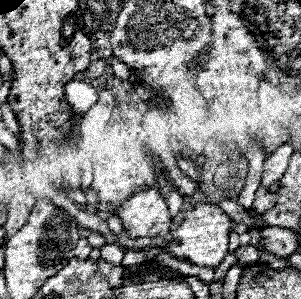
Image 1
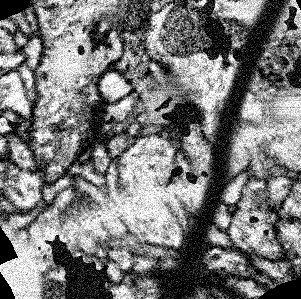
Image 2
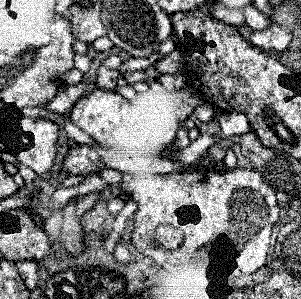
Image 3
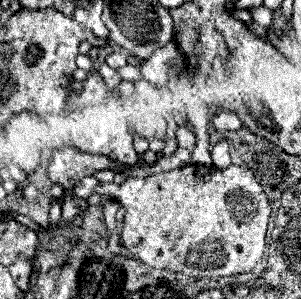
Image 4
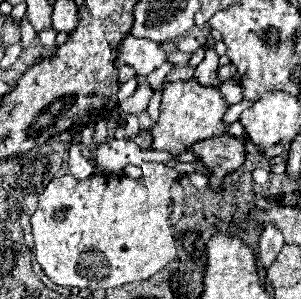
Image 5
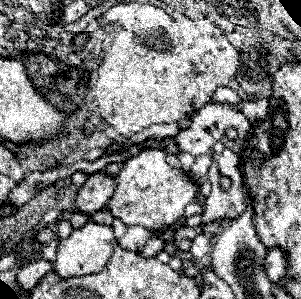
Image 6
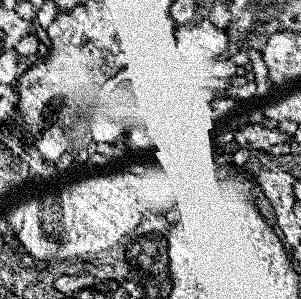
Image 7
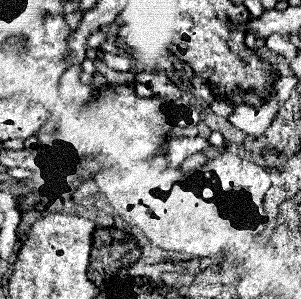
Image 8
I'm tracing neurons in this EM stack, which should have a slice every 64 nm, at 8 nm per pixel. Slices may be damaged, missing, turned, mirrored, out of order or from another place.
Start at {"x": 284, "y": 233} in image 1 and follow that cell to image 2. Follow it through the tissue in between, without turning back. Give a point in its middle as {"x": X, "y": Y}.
{"x": 223, "y": 261}

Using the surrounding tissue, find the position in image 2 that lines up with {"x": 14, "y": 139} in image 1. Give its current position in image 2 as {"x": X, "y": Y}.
{"x": 32, "y": 114}

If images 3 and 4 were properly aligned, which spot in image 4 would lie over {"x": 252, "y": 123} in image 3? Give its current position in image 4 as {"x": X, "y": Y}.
{"x": 242, "y": 120}

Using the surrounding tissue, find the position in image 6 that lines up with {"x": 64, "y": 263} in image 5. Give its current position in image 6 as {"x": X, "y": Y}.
{"x": 133, "y": 16}

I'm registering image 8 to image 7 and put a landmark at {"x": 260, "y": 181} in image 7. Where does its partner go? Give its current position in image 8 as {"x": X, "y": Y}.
{"x": 30, "y": 204}

